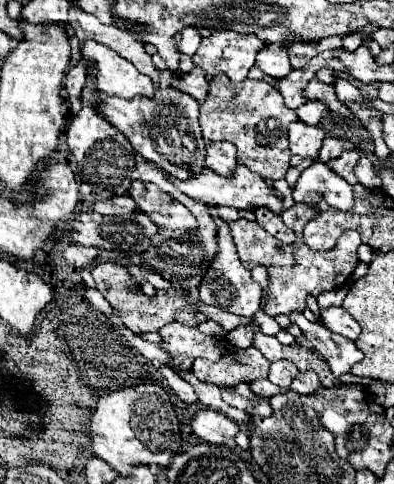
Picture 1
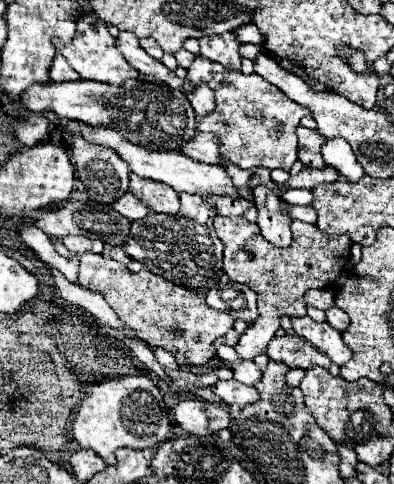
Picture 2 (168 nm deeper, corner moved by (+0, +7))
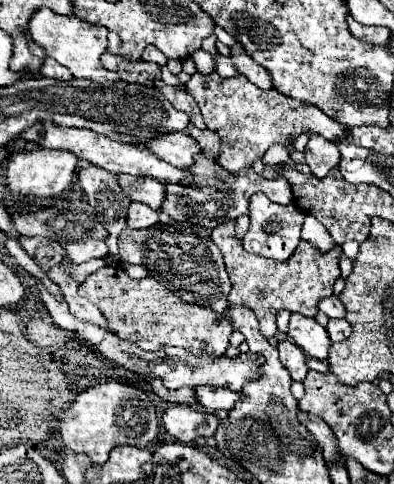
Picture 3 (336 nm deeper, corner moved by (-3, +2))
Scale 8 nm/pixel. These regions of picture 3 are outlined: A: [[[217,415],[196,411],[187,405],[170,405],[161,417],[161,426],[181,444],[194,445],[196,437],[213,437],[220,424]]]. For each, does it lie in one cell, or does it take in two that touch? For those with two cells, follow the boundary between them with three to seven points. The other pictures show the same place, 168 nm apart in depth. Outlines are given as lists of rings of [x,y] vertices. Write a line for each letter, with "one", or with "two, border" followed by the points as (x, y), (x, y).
A: one

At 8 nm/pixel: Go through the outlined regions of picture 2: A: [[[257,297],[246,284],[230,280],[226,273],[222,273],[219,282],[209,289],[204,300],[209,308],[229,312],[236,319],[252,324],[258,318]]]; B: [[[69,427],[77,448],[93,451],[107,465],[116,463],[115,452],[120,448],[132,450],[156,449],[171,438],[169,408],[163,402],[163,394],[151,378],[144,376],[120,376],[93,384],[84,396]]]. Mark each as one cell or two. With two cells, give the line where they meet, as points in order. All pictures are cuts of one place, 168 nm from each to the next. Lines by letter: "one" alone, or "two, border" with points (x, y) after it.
A: one
B: one

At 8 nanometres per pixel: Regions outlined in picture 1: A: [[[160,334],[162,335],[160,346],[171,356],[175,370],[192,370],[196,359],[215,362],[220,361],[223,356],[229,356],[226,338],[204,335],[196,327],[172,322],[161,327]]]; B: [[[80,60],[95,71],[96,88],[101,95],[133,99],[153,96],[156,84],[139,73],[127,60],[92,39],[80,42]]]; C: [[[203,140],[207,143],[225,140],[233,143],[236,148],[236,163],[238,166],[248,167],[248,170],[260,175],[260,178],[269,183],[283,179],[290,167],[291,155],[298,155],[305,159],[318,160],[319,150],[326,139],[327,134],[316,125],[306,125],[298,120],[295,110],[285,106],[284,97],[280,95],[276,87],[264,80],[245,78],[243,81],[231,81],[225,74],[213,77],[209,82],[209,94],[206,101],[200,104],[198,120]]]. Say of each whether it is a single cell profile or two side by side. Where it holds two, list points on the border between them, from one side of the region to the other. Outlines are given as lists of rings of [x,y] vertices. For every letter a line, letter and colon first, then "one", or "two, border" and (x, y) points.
A: one
B: one
C: two, border (297, 120), (294, 120), (287, 128), (288, 148), (292, 153)

